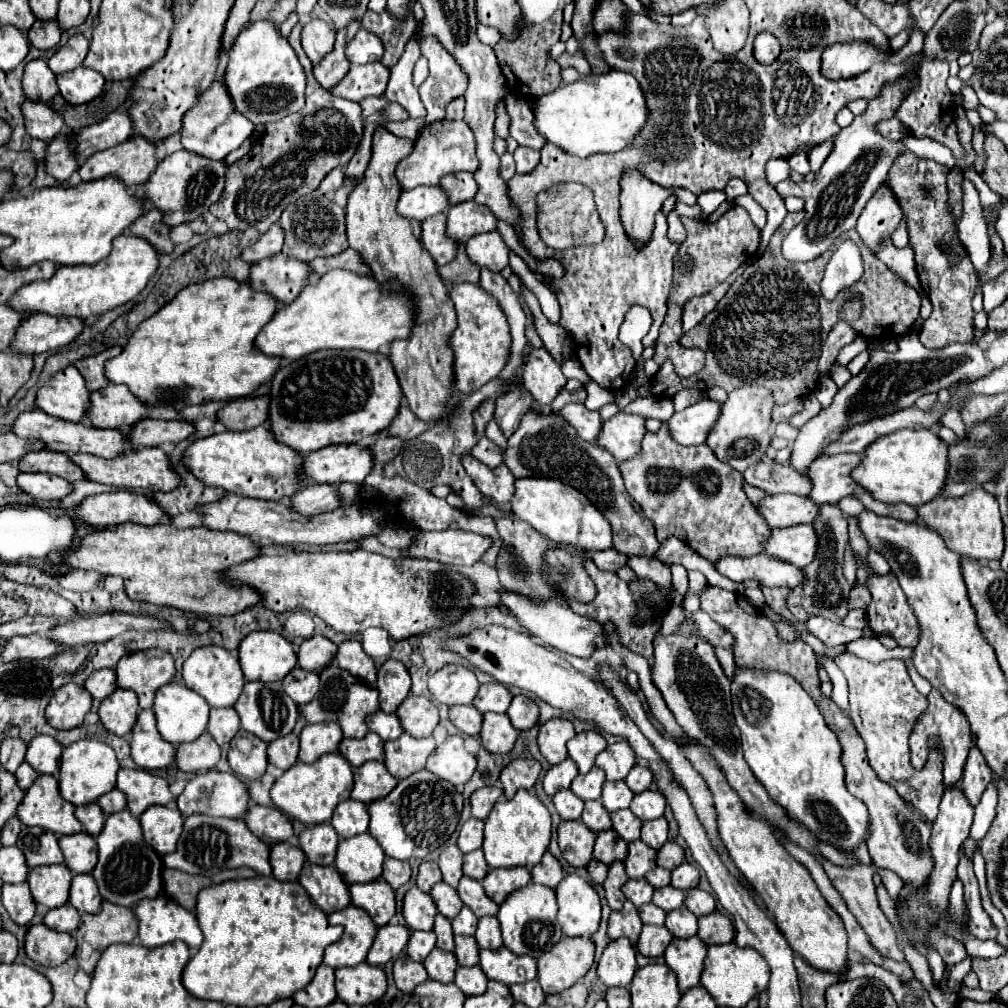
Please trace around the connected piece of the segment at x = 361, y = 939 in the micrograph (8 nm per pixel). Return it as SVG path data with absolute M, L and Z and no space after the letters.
M348 905L342 911L334 911L328 915L330 923L344 925L344 935L338 943L332 943L324 953L324 963L332 969L338 967L356 967L366 961L366 953L374 941L376 925L364 913L364 909Z

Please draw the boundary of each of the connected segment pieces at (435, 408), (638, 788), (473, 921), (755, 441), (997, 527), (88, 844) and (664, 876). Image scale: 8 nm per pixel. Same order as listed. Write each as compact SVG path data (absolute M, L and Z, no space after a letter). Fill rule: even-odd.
M376 129L372 137L372 157L364 171L362 181L348 195L346 227L350 247L356 249L370 267L370 273L378 281L398 279L416 295L416 325L410 339L392 343L390 361L400 379L400 387L410 405L410 411L424 423L440 423L456 413L456 375L454 375L454 351L450 337L456 329L456 311L450 293L438 275L436 263L422 245L420 221L398 215L396 203L402 193L394 169L414 149L412 139L392 135L388 129Z
M636 765L628 777L624 779L624 783L632 789L632 793L642 793L646 789L650 789L652 785L652 773L648 773L648 769L644 769L644 765Z
M462 907L462 911L452 919L454 935L474 935L476 925L478 925L478 919L468 907Z
M746 385L746 387L738 387L732 393L728 393L726 403L722 405L722 413L720 413L720 421L716 423L716 429L712 429L712 433L708 435L706 445L716 453L716 457L734 467L736 471L744 473L750 465L758 463L772 441L772 409L776 407L774 397L768 389L764 387L756 387L756 385Z
M982 487L968 491L962 497L936 497L920 507L916 507L918 519L936 529L950 551L956 551L962 557L970 559L1000 559L1004 551L1004 537L1002 537L1002 519L998 511L998 501Z
M74 833L64 835L58 839L60 849L64 853L66 867L78 875L78 873L90 873L96 865L96 841L88 833Z
M656 867L656 869L652 869L652 871L646 875L646 881L648 881L654 889L666 887L666 885L670 885L670 871Z

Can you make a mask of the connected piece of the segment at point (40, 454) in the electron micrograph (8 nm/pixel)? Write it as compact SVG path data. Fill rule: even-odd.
M48 449L28 453L24 459L20 459L20 471L54 473L58 477L68 479L70 483L86 479L84 471L70 459L70 455L58 453L58 451L48 451Z

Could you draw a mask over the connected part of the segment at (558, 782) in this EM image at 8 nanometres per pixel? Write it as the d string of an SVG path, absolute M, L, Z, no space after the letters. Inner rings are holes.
M564 759L562 763L554 765L548 769L544 777L544 791L552 797L560 789L570 789L570 783L578 775L578 767L574 765L572 759Z

